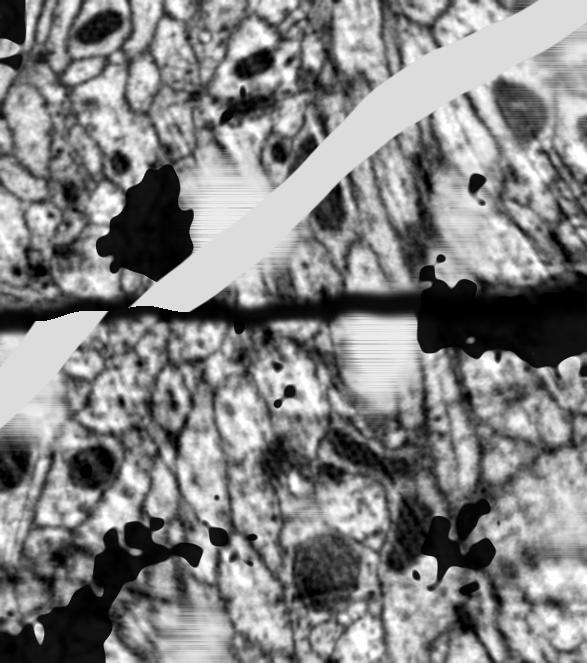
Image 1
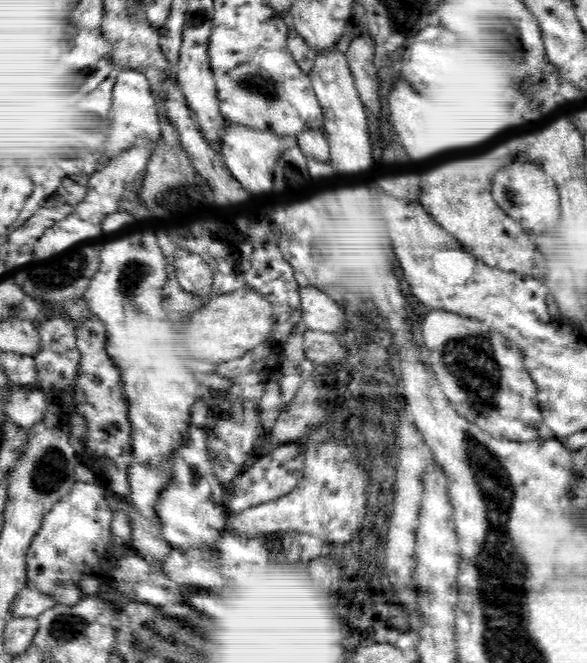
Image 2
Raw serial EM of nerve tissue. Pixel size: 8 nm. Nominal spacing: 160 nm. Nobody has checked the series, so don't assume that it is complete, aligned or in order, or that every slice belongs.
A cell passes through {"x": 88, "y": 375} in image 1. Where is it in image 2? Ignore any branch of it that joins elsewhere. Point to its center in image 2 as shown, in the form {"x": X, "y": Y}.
{"x": 17, "y": 337}

